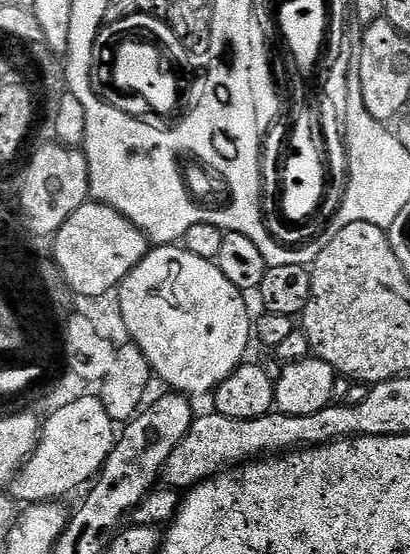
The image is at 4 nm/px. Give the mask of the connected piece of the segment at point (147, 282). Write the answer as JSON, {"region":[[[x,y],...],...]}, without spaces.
{"region":[[[181,244],[154,245],[141,263],[121,281],[119,291],[123,324],[126,326],[126,332],[131,339],[132,345],[141,349],[143,356],[147,356],[150,371],[156,377],[158,374],[169,385],[166,387],[170,391],[180,392],[186,396],[194,396],[193,394],[212,395],[218,384],[223,380],[227,380],[227,376],[231,376],[231,372],[237,370],[238,366],[246,361],[245,353],[249,350],[249,342],[251,346],[251,314],[249,318],[249,306],[245,303],[246,295],[239,288],[235,288],[235,284],[231,284],[231,280],[227,280],[227,276],[223,276],[223,272],[219,272],[216,261],[201,259]]]}

